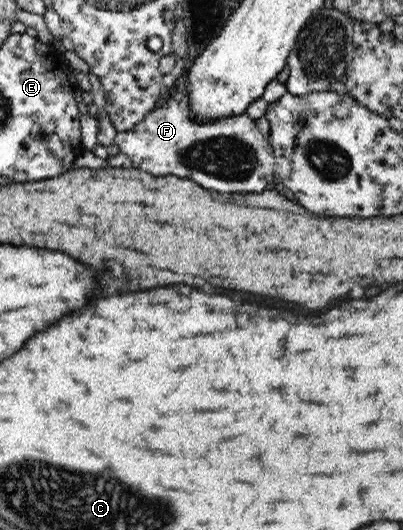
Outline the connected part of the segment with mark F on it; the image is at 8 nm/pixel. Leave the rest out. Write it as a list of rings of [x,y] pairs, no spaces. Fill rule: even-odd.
[[[171,98],[166,106],[153,109],[132,129],[118,132],[115,145],[119,151],[128,155],[136,168],[155,176],[174,175],[196,181],[206,189],[220,193],[260,193],[271,188],[274,175],[274,154],[269,138],[266,139],[256,126],[256,120],[242,113],[230,119],[216,120],[212,124],[193,123],[189,119],[189,108],[186,98],[181,101]]]

